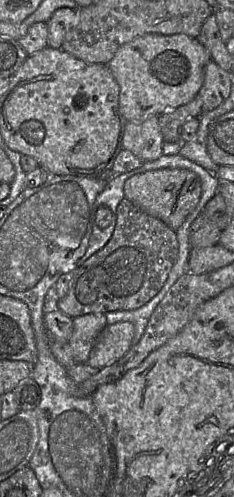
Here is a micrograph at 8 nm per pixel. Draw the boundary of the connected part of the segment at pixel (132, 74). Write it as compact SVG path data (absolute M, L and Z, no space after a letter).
M145 34L125 43L107 64L119 86L120 113L126 121L141 123L191 102L203 84L205 68L209 61L211 57L198 39L185 34Z

